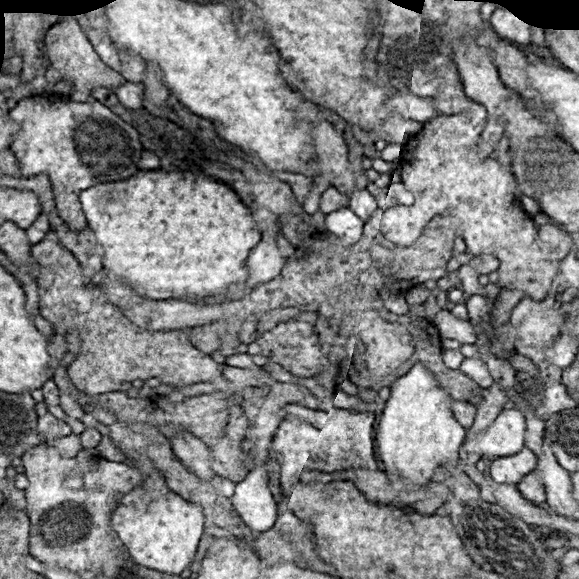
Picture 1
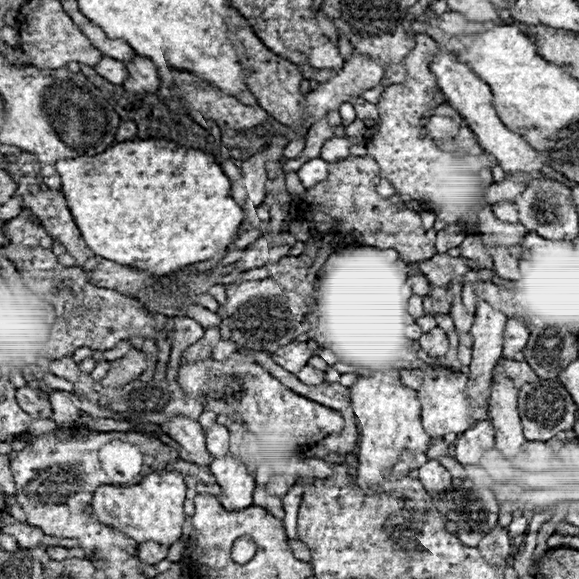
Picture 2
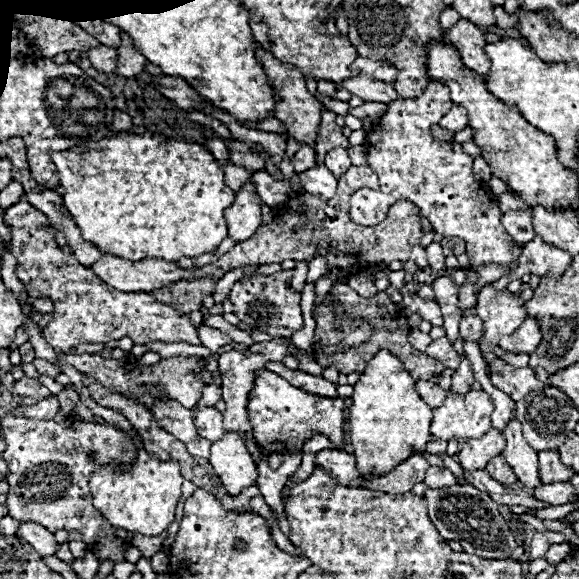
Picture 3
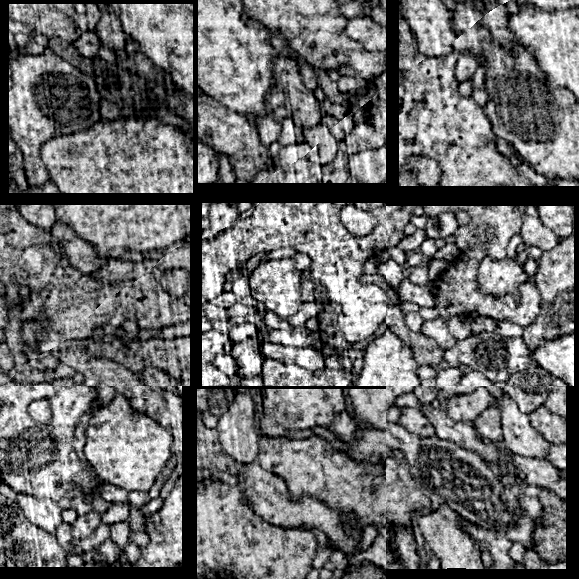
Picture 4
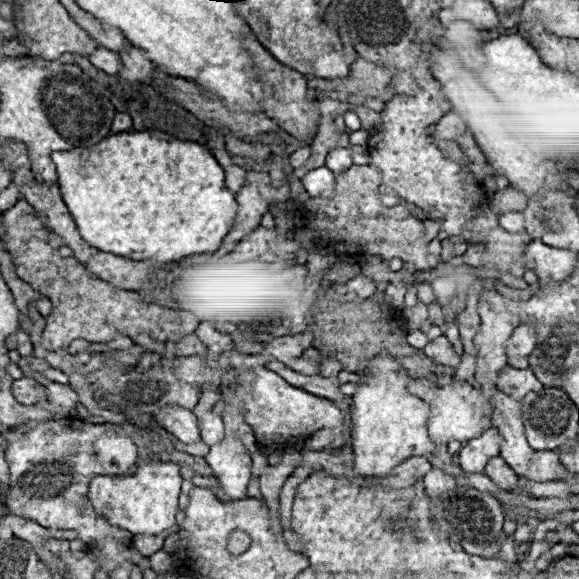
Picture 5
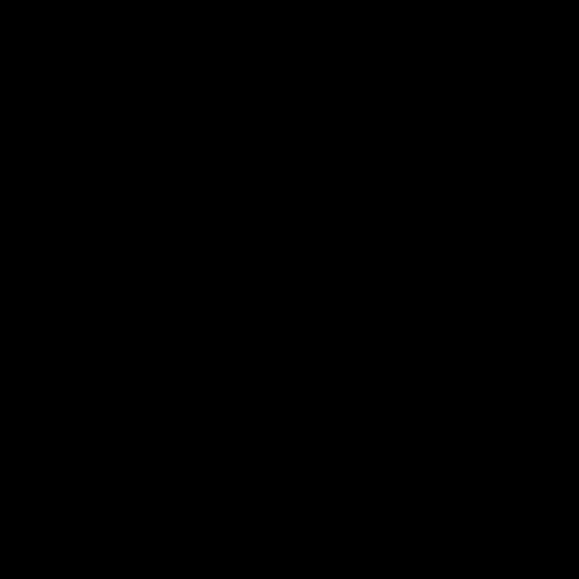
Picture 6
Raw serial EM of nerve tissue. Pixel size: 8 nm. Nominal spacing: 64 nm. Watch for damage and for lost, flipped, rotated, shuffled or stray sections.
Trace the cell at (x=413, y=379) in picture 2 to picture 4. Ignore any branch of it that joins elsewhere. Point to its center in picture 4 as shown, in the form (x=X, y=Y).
(x=428, y=375)

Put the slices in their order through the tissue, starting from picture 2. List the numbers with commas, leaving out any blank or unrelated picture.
2, 5, 3, 1, 4

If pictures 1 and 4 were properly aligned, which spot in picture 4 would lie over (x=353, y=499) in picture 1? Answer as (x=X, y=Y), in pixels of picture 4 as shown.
(x=327, y=455)

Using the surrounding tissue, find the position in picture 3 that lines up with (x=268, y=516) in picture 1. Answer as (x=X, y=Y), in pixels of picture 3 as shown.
(x=246, y=475)

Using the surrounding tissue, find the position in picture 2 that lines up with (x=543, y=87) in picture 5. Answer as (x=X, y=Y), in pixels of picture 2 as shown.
(x=538, y=78)

